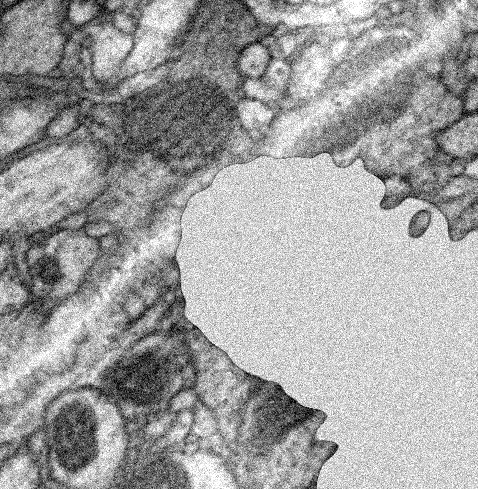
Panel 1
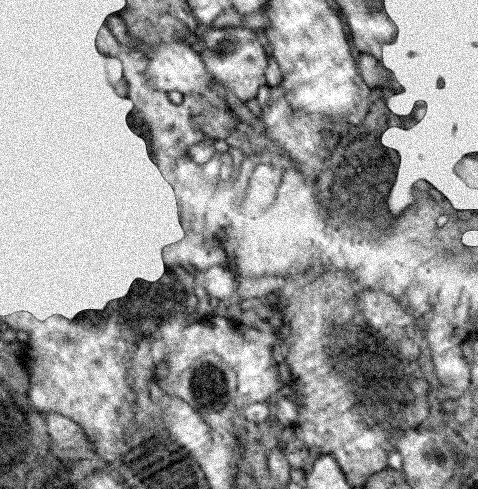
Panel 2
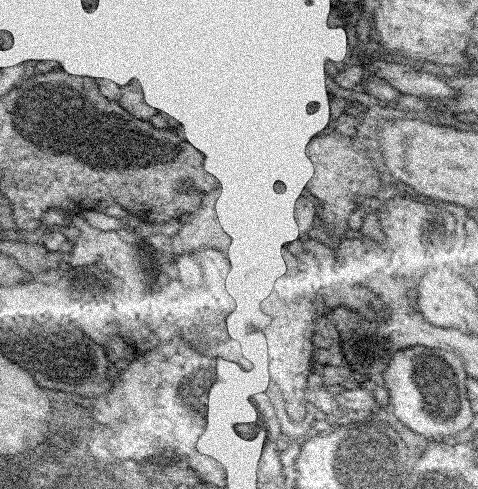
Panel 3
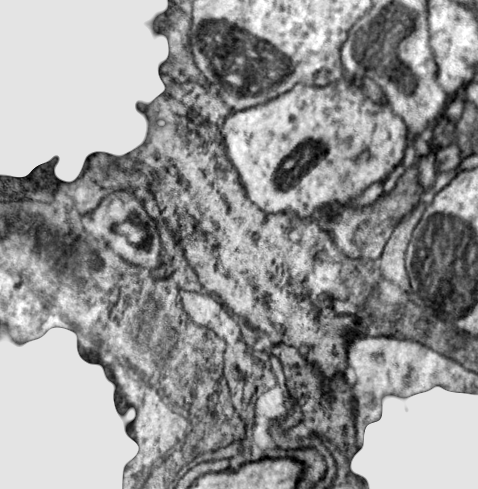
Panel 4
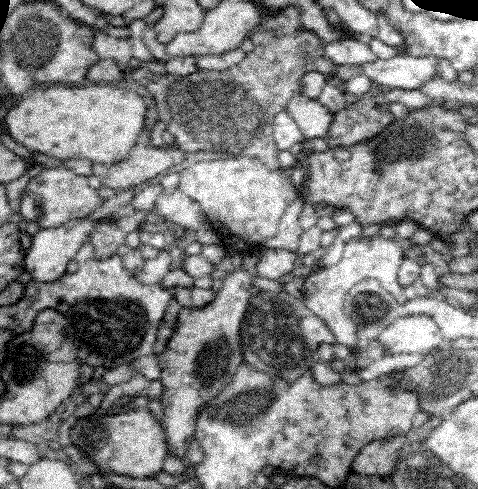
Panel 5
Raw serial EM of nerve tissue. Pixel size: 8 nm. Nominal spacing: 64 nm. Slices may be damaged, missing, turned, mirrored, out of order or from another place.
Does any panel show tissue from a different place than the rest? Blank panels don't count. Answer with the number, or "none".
4

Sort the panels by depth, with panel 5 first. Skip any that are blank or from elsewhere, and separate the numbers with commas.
5, 2, 1, 3

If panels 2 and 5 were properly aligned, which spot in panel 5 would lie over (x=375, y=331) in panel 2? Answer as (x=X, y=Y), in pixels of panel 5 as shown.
(x=367, y=133)

